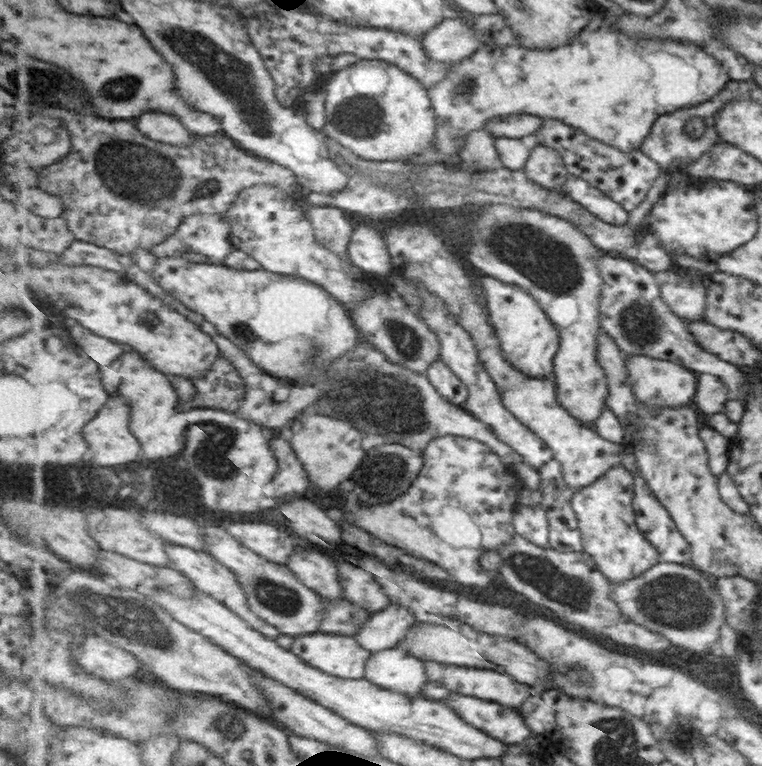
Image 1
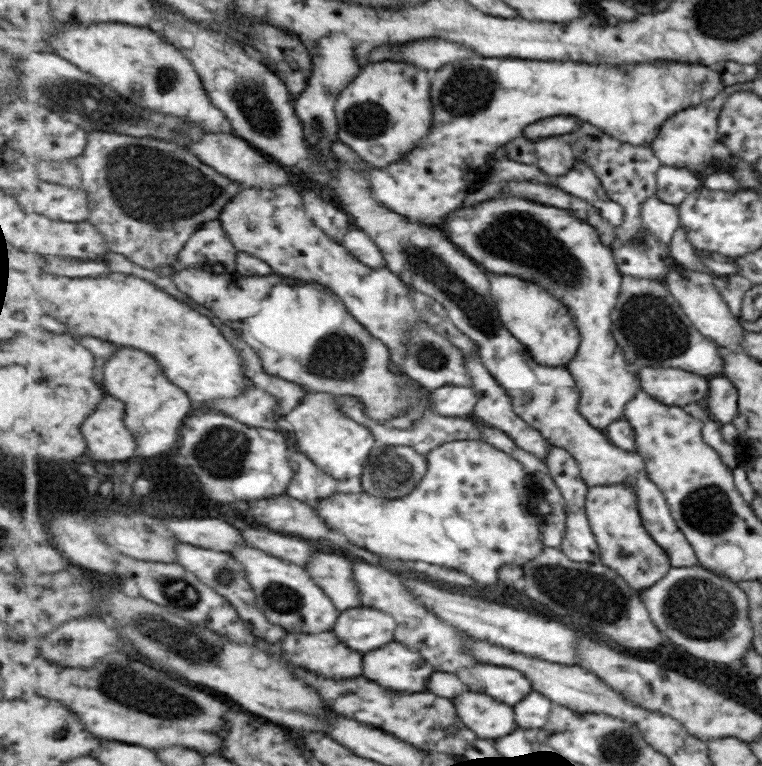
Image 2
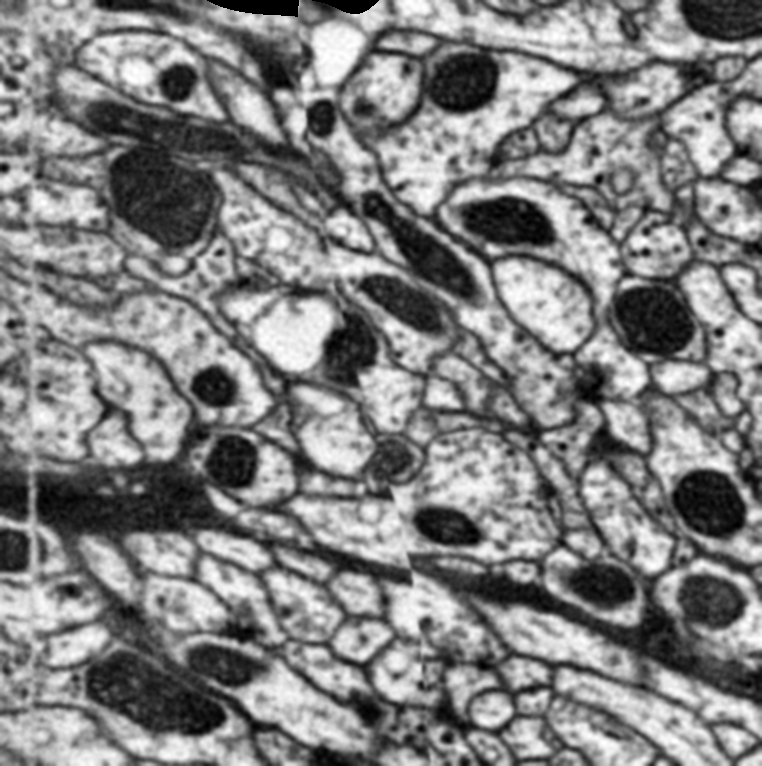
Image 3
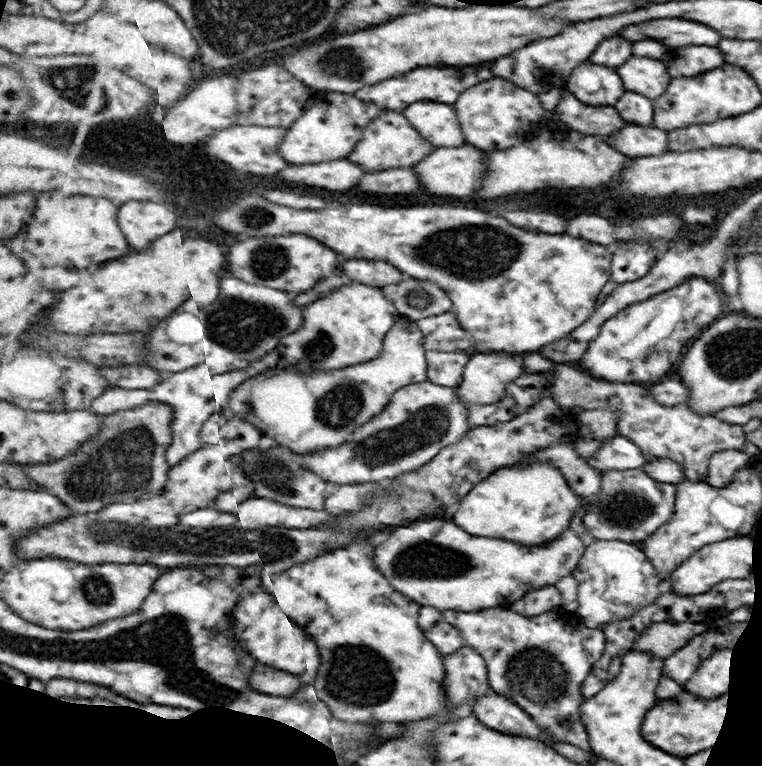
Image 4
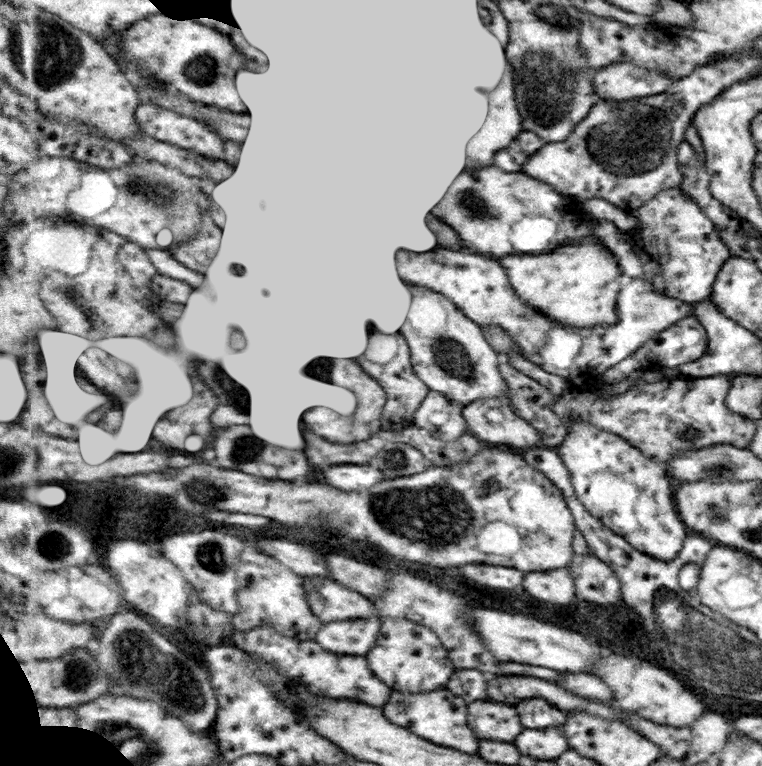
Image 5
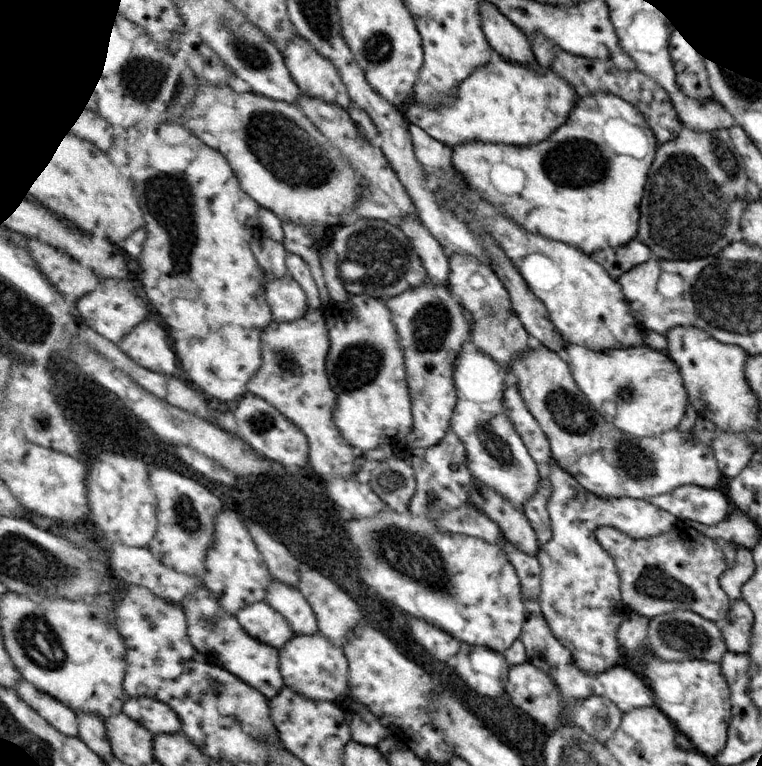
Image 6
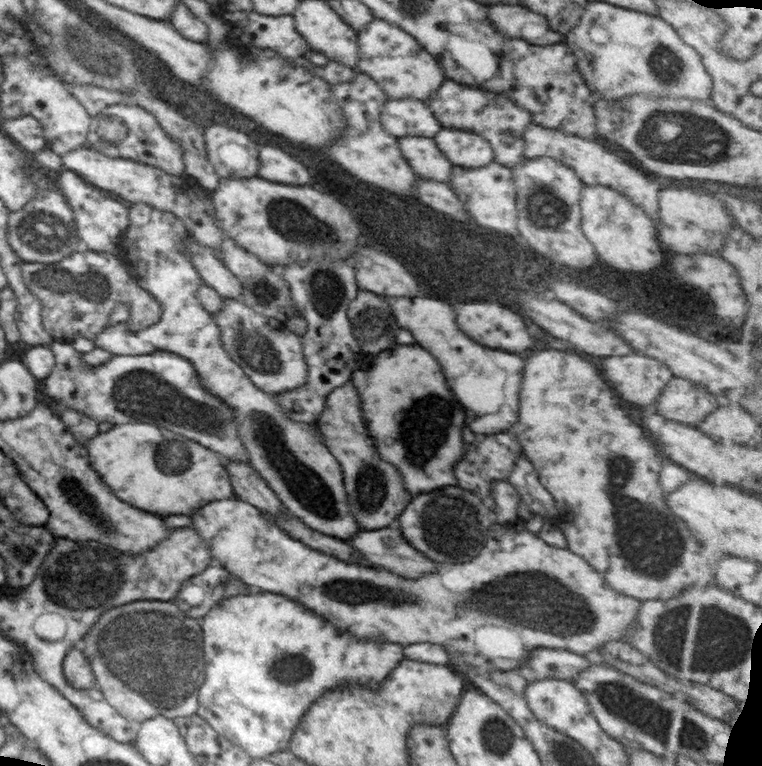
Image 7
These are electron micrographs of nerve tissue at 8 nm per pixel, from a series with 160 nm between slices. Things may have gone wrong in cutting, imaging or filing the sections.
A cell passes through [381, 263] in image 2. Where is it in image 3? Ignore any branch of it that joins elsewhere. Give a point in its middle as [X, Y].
[354, 233]

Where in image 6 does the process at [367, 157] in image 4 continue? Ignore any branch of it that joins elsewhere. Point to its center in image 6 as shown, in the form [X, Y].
[290, 603]

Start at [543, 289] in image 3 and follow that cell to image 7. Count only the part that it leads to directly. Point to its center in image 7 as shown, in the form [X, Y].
[150, 467]

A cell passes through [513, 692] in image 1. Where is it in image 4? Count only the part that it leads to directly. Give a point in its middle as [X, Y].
[632, 141]

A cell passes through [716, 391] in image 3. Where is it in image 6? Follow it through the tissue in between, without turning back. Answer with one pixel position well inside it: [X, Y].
[732, 579]

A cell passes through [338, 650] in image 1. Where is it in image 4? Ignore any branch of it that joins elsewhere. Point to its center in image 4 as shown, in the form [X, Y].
[446, 83]

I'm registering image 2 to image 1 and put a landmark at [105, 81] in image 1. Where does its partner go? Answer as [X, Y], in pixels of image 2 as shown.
[113, 87]

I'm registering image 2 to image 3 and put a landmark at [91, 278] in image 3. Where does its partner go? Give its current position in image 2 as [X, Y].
[90, 270]

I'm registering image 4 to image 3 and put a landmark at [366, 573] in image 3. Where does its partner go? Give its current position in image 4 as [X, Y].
[424, 192]

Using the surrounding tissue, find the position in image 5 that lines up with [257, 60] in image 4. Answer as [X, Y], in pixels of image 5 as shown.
[164, 637]

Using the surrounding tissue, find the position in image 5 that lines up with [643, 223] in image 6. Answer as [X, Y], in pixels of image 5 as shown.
[519, 111]

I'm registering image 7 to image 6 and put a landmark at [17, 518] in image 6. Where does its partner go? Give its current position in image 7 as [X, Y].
[729, 184]

